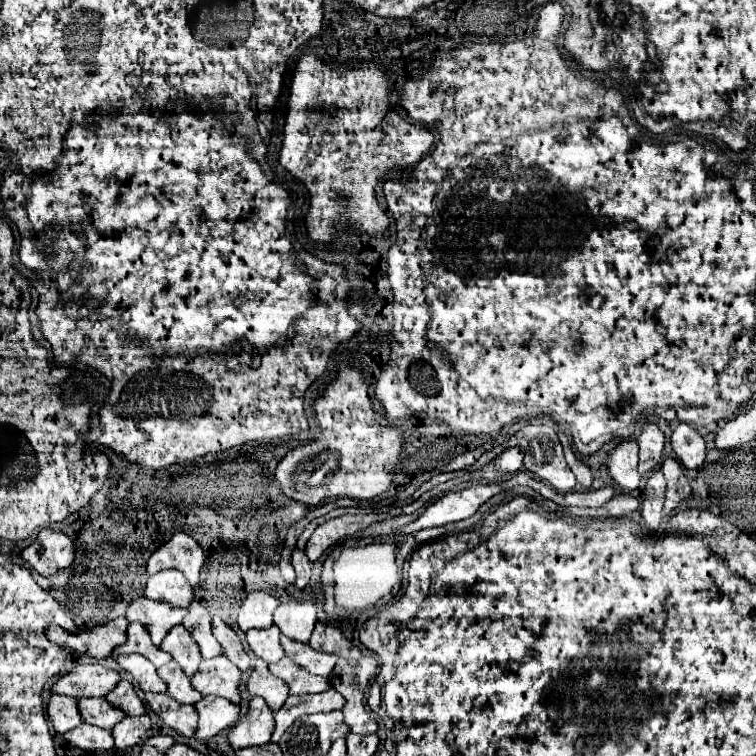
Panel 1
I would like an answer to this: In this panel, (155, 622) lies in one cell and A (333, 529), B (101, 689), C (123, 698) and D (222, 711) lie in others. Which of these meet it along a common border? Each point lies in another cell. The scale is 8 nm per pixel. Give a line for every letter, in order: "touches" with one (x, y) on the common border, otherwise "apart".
A: apart
B: apart
C: apart
D: apart

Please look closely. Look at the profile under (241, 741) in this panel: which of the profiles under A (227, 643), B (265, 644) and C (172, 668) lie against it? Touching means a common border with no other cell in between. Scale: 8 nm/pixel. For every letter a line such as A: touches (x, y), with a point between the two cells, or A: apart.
A: apart
B: apart
C: apart

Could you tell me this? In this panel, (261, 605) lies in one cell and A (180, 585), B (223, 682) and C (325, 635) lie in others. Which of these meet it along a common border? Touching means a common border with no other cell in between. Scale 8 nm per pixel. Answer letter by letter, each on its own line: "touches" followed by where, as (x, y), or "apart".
A: apart
B: apart
C: apart

